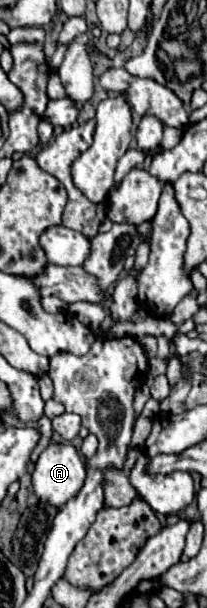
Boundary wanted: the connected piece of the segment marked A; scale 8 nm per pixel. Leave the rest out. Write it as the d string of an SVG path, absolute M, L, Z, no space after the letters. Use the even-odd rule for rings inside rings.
M49 443L33 469L35 495L55 507L73 499L85 481L85 463L71 443Z

